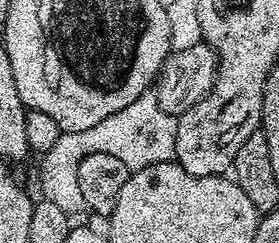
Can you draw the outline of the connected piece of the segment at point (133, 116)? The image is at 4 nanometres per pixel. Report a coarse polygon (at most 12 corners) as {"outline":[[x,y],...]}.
{"outline":[[135,100],[39,157],[39,195],[81,211],[80,163],[172,160],[177,117]]}

